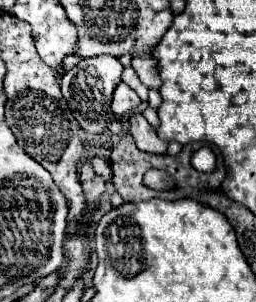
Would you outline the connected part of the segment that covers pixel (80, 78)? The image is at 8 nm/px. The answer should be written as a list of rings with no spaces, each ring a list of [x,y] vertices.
[[[97,55],[91,59],[83,59],[77,67],[73,67],[71,71],[67,71],[61,77],[63,97],[67,99],[67,105],[69,105],[73,117],[77,119],[77,123],[83,131],[97,135],[97,133],[103,133],[107,129],[109,121],[113,119],[111,97],[113,97],[113,89],[121,81],[121,71],[123,71],[123,65],[119,63],[117,57]]]

